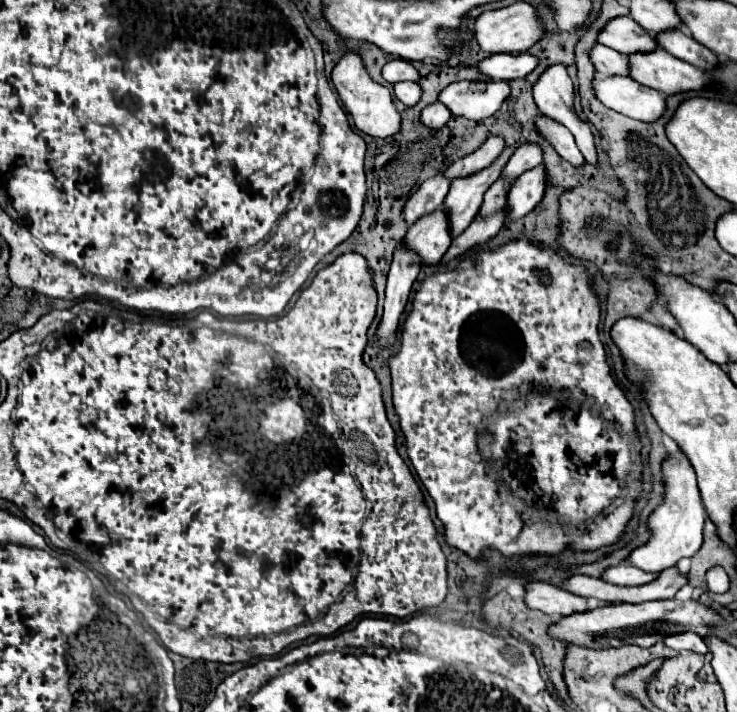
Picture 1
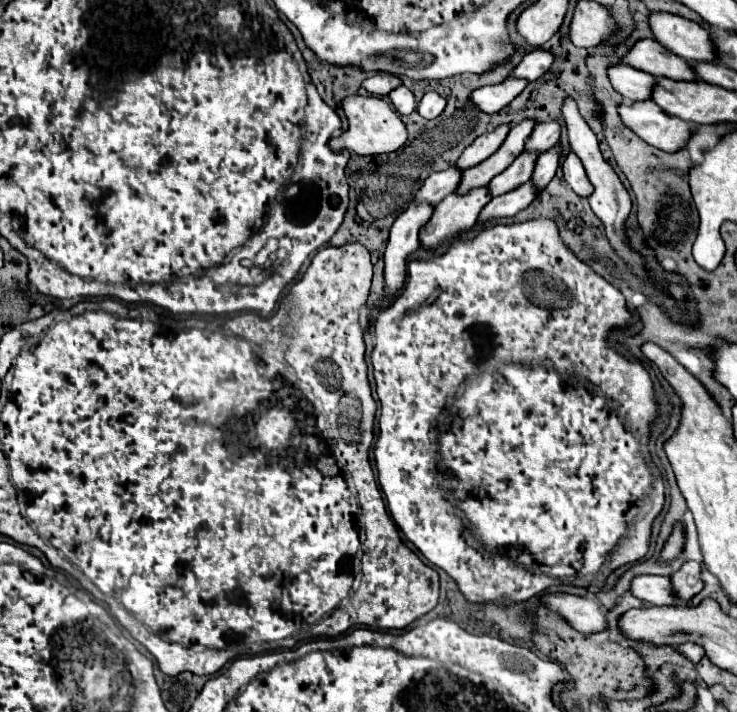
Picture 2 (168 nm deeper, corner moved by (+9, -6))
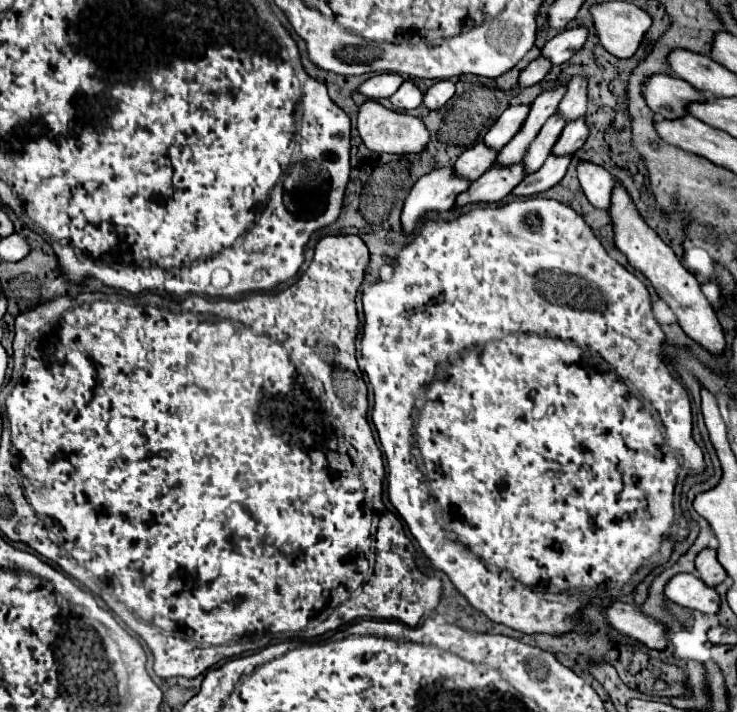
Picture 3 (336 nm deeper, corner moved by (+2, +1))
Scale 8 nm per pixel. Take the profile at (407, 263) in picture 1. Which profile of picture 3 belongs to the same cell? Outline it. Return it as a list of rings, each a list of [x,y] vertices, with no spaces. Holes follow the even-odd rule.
[[[453,167],[433,169],[431,173],[419,177],[411,187],[403,205],[403,231],[411,233],[419,219],[431,211],[447,211],[455,205],[459,193],[469,189],[471,181],[455,173]]]

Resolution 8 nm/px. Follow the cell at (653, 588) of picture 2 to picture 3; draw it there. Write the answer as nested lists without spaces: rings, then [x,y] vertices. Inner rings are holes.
[[[691,573],[675,575],[665,587],[665,595],[677,605],[701,613],[717,615],[721,607],[719,593],[713,587],[707,587],[697,575]]]

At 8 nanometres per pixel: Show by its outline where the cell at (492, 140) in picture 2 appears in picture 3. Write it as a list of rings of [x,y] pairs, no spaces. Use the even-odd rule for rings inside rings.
[[[517,105],[503,111],[503,115],[495,121],[495,125],[485,135],[485,145],[501,151],[503,145],[515,137],[515,133],[523,127],[529,113],[529,105]]]

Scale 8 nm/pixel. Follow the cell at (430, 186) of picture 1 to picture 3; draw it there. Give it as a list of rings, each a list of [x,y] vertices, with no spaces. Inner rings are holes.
[[[483,141],[473,145],[471,149],[467,149],[455,163],[455,169],[457,173],[461,173],[463,177],[469,177],[469,179],[479,179],[487,169],[491,169],[497,161],[497,155],[499,151],[495,149],[489,149]]]

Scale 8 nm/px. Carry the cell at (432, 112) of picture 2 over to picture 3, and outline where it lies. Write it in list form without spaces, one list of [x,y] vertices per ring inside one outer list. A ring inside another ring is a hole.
[[[437,81],[423,97],[425,107],[429,109],[439,109],[443,107],[451,97],[455,95],[455,85],[451,81]]]

